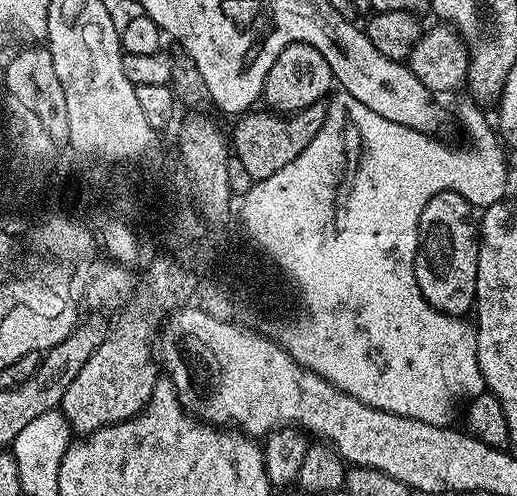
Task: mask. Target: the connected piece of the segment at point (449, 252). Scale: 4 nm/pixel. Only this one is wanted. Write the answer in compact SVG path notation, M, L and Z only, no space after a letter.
M446 192L436 195L424 207L420 215L418 228L418 254L416 255L416 283L420 283L420 291L432 307L453 317L465 318L466 312L475 308L476 275L478 274L478 243L480 229L476 224L476 209L472 206L471 198L464 195Z

